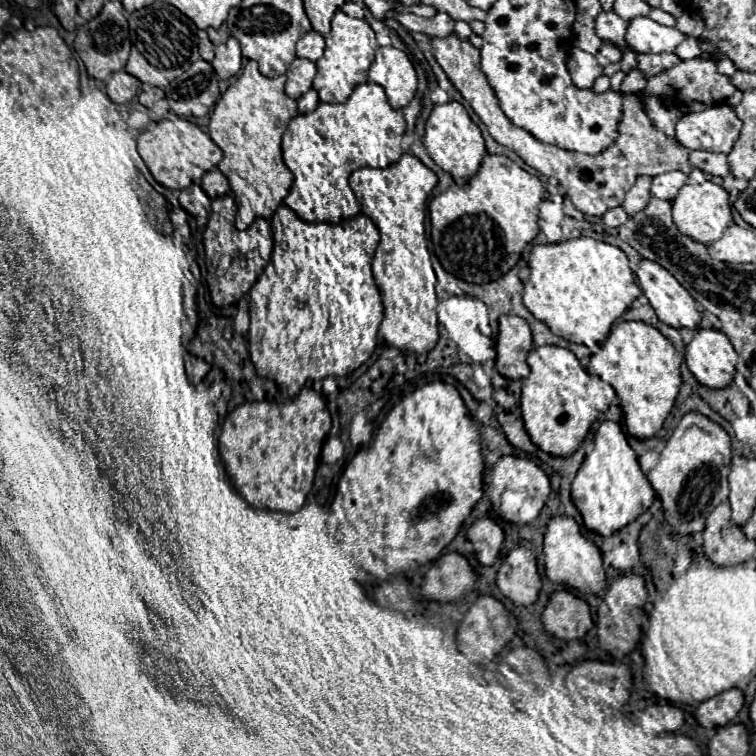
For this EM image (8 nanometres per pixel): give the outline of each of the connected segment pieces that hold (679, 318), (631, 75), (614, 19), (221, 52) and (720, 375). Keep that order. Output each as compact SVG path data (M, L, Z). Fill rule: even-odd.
M642 258L636 276L644 296L664 324L674 328L696 328L700 324L702 312L696 300L672 274L668 274L668 270L664 270L664 266Z
M632 68L628 74L626 74L626 78L622 80L622 86L620 86L620 92L622 94L636 94L636 92L642 92L644 88L646 88L646 84L648 84L648 78L646 78L646 74L640 70L640 68Z
M600 12L596 18L596 34L602 40L612 42L614 46L618 46L620 50L628 48L628 42L624 42L624 30L628 28L628 22L622 20L618 14L614 12Z
M230 36L224 44L216 46L216 58L212 60L212 66L220 78L232 78L242 68L242 54L240 44L234 36Z
M698 328L686 346L686 364L694 378L710 388L724 388L734 376L738 354L724 332Z

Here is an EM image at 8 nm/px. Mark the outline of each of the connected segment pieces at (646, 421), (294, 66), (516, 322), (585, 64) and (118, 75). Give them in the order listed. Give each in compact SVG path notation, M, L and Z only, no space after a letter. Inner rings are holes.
M620 322L614 326L600 350L590 356L586 370L600 376L616 390L628 432L636 438L650 438L662 428L668 412L674 406L682 384L680 362L682 358L672 342L654 326L646 322Z
M296 58L288 66L288 80L286 80L286 94L290 98L300 98L304 92L312 88L312 80L316 76L316 64L306 58Z
M500 316L500 332L495 340L495 366L504 378L522 380L530 374L526 362L532 350L532 332L524 318L520 316Z
M580 48L570 50L568 70L578 88L592 88L594 80L602 74L602 66L596 62L596 58Z
M126 70L114 72L106 82L106 94L116 104L130 102L140 92L140 80Z

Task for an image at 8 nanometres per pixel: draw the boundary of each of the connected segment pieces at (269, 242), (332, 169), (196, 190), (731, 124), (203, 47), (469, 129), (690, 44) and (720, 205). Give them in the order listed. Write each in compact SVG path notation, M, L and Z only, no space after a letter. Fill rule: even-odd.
M210 216L208 226L204 230L204 248L206 248L206 268L208 268L206 282L208 282L212 302L216 306L230 306L242 294L246 294L250 290L250 286L256 282L262 268L269 263L273 245L271 225L264 218L257 218L247 232L240 232L232 224L232 220L228 220L228 218L220 220L220 216L214 216L214 218ZM218 266L232 266L232 268L228 268L230 276L216 278Z
M372 82L358 84L346 102L340 102L340 104L320 102L314 112L294 116L286 126L286 132L282 138L284 162L288 170L294 174L292 190L284 198L284 204L292 208L298 214L298 218L302 218L304 222L340 222L360 214L360 202L356 200L354 192L348 186L348 176L362 166L386 168L394 164L404 152L400 148L404 130L406 130L406 122L402 112L394 110L386 100L384 88Z
M197 184L182 190L178 199L182 208L191 216L207 216L209 214L211 199Z
M726 104L690 112L676 124L676 138L690 150L728 154L740 136L740 118Z
M200 32L200 56L210 62L214 58L214 46L212 42L208 40L208 34L206 32Z
M446 102L446 104L434 106L434 110L424 126L424 146L426 146L428 156L442 170L452 174L454 178L464 178L464 180L468 180L476 174L476 170L480 168L480 162L486 154L482 132L472 122L472 118L468 116L466 108L460 102Z
M686 38L674 52L678 58L682 60L692 60L692 58L700 58L702 56L702 50L700 46L696 44L696 38Z
M708 180L702 184L686 184L680 188L676 200L672 202L672 216L674 216L674 224L682 234L690 236L696 242L712 244L722 238L722 232L732 222L728 192L722 186Z

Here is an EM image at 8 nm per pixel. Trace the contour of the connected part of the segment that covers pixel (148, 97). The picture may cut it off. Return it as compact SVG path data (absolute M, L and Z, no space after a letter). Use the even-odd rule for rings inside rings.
M154 86L144 88L144 90L140 92L140 104L146 106L146 108L152 108L154 102L160 100L160 98L164 98L164 92L162 92L160 88L154 88Z

